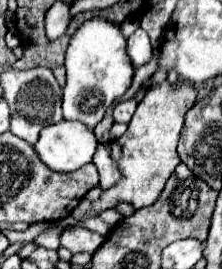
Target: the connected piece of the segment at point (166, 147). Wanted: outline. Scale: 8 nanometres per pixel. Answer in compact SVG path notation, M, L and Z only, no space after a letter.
M190 81L154 83L146 91L144 99L138 103L136 113L134 113L132 121L128 123L128 131L120 139L114 139L110 143L112 159L116 161L120 175L122 175L118 179L118 183L100 195L100 199L92 205L90 215L86 215L82 219L74 219L70 215L70 217L52 225L48 230L42 231L34 239L34 243L40 247L46 247L46 249L58 249L62 231L67 227L76 226L81 221L86 221L88 217L96 217L106 209L114 209L118 203L130 203L134 209L142 209L142 207L156 203L158 195L162 193L162 187L166 185L166 179L170 179L170 175L174 173L174 169L180 163L180 157L176 153L176 145L178 145L180 129L184 125L184 115L190 107L194 107L196 95L198 93Z

